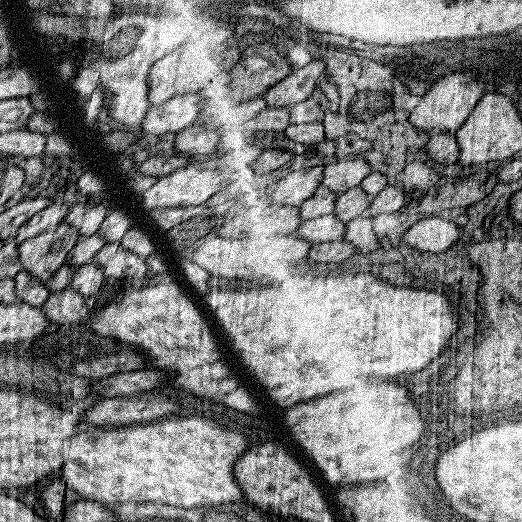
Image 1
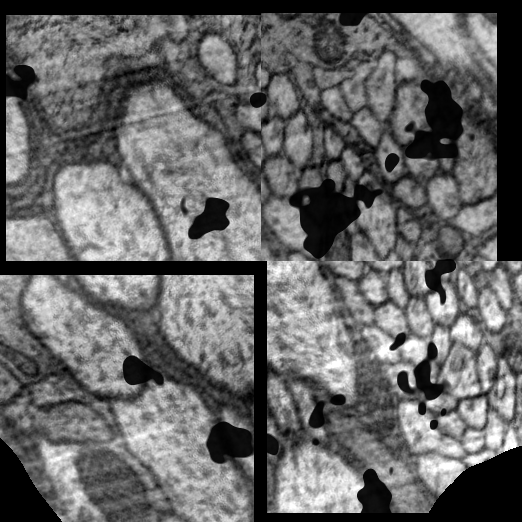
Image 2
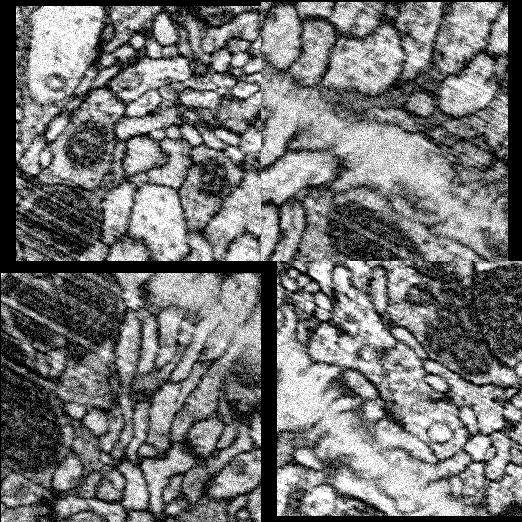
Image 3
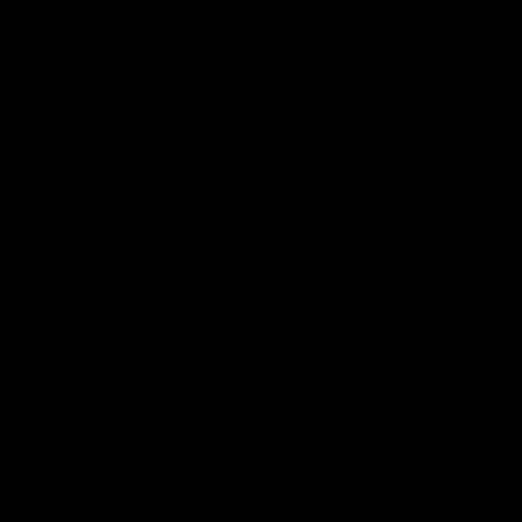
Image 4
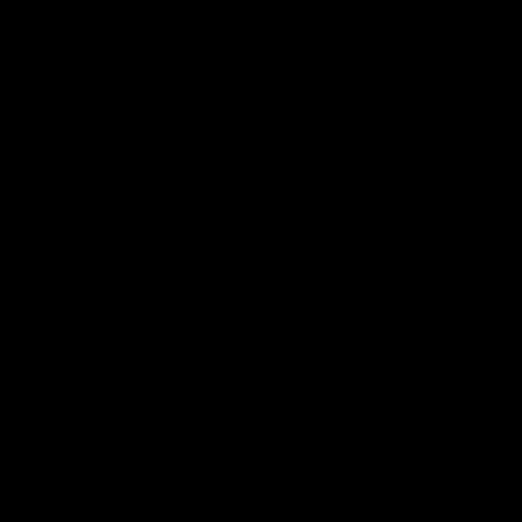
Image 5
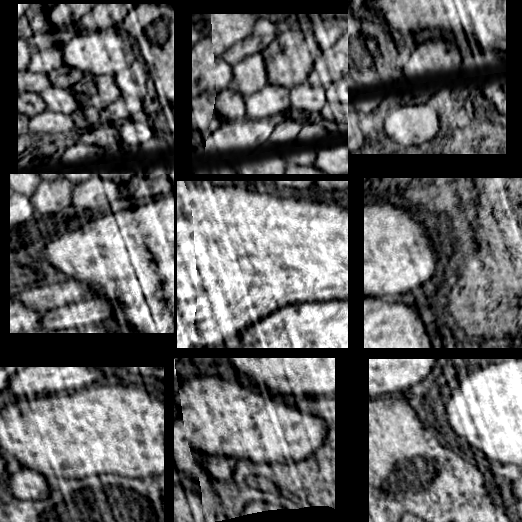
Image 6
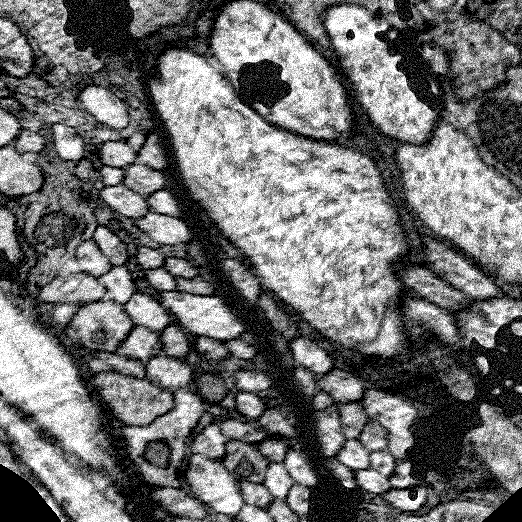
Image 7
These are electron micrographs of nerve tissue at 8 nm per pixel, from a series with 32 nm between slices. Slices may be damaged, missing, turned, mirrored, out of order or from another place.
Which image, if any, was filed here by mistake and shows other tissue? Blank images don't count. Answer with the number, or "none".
3

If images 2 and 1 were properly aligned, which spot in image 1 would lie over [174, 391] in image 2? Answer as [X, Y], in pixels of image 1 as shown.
[212, 437]

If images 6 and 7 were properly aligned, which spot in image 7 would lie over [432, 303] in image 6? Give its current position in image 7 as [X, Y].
[190, 26]

